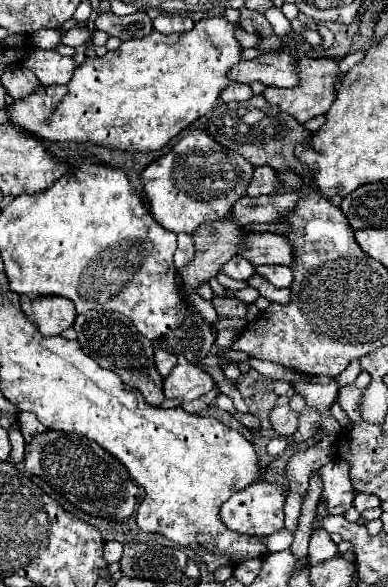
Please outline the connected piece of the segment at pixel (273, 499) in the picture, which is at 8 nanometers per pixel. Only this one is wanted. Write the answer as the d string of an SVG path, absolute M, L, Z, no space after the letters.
M258 481L250 487L246 487L246 491L236 493L234 497L230 497L230 501L226 501L222 505L222 521L226 523L226 527L230 527L232 531L238 531L238 533L272 535L284 527L282 525L284 501L286 501L286 487L270 483L270 481Z

